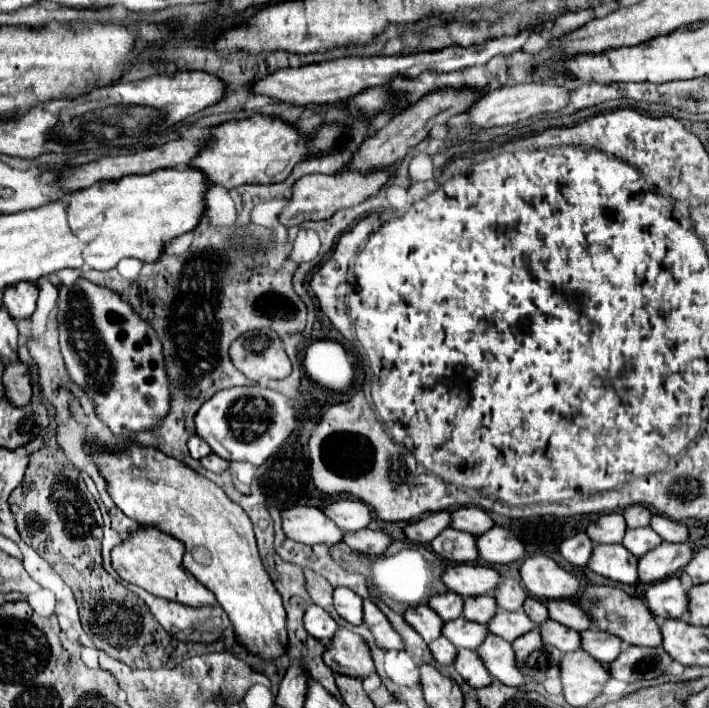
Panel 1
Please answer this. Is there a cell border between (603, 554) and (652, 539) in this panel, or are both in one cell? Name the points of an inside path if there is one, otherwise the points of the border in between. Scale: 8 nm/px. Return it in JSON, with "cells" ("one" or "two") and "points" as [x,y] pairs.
{"cells":"two","points":[[623,543],[623,546],[625,546],[625,548],[627,548],[629,552],[632,552],[635,556],[639,557]]}

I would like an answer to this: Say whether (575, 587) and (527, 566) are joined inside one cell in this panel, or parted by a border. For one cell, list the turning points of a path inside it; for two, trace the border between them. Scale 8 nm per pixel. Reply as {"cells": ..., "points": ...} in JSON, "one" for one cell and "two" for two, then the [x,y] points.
{"cells":"one","points":[[544,563]]}

